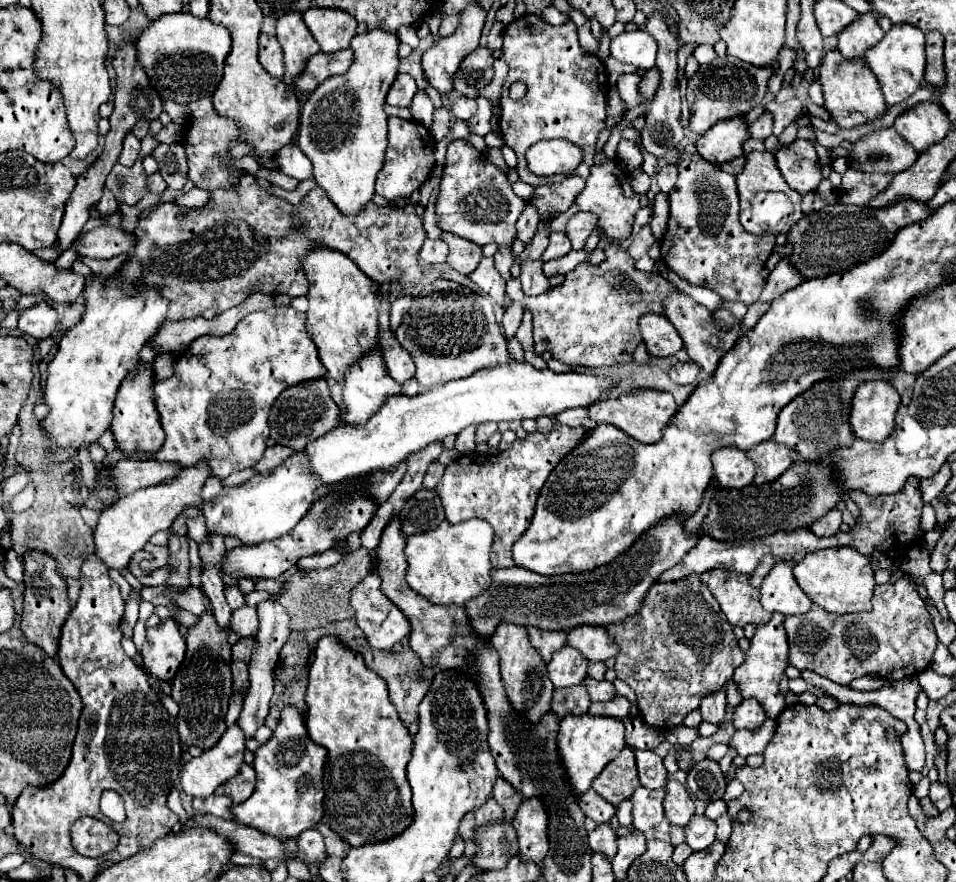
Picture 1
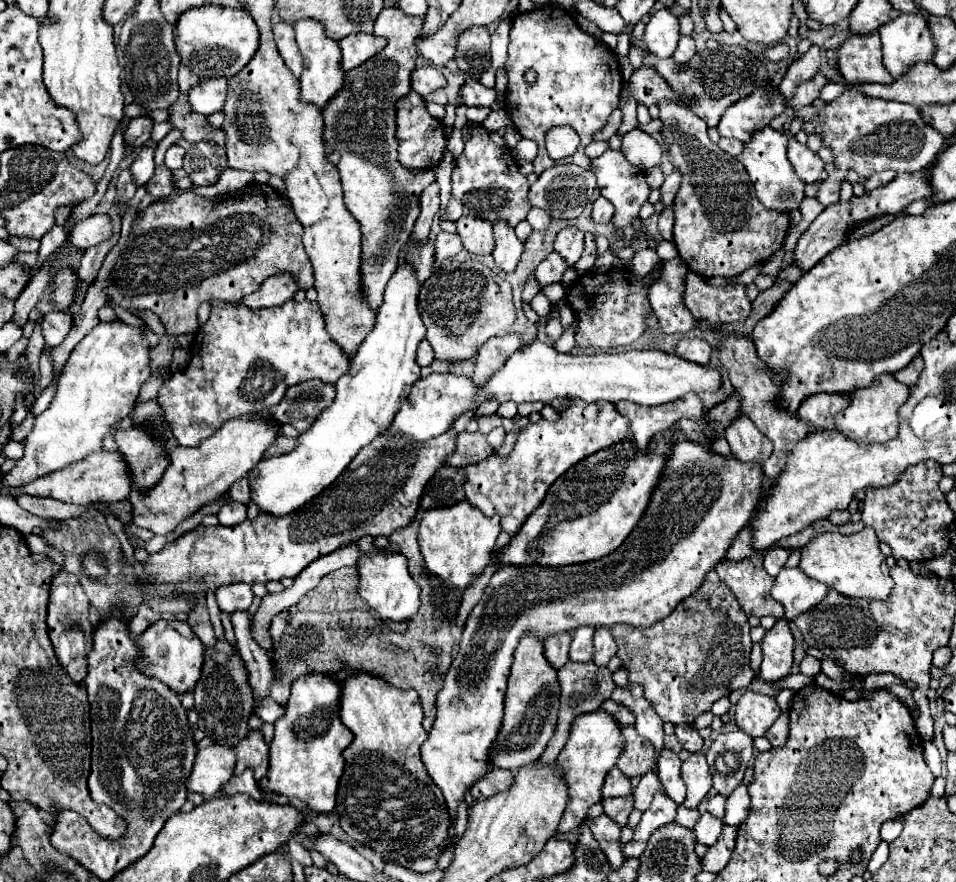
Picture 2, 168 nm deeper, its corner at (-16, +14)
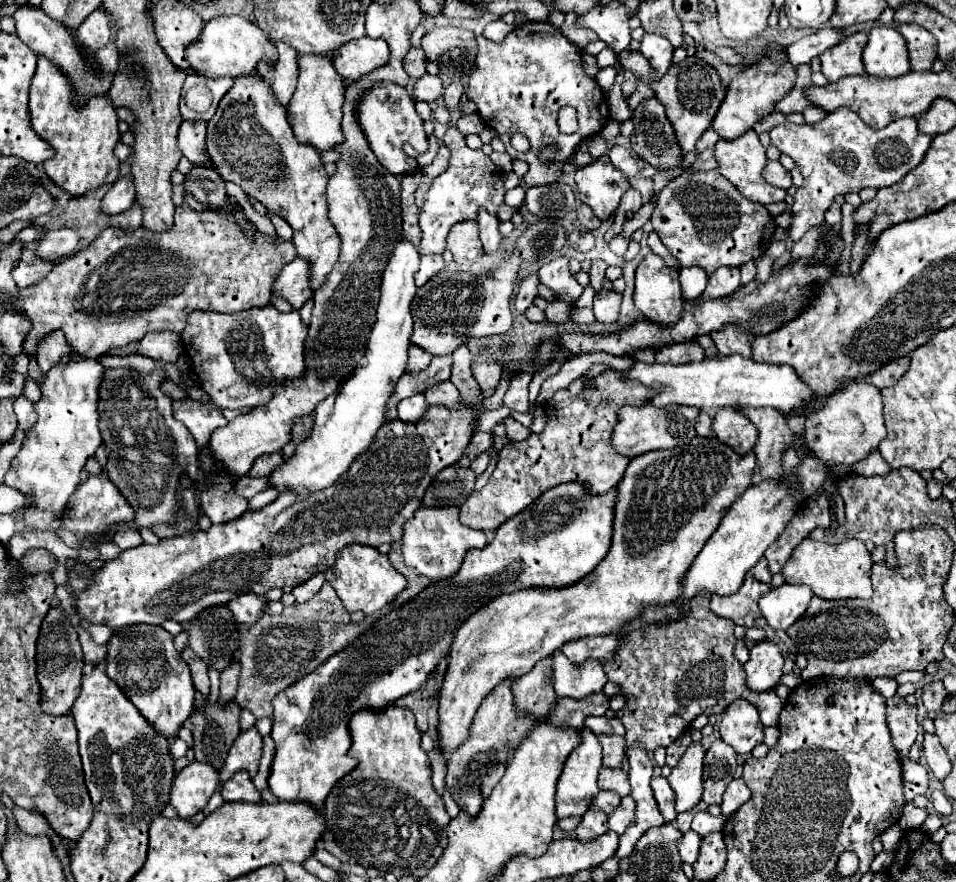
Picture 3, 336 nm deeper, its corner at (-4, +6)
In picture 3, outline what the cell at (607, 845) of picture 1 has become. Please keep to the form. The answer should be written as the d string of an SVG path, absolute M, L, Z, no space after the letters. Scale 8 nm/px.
M600 792L598 796L596 796L596 800L592 800L592 810L600 810L600 812L604 812L606 816L608 814L612 814L616 808L620 806L620 796L616 796L616 792Z

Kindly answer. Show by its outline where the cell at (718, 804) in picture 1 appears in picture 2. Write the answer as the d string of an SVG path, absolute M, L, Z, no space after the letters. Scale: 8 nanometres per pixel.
M720 794L712 796L712 798L708 800L708 812L710 812L712 816L724 818L724 802L726 802L726 798L724 798L724 796L720 796Z

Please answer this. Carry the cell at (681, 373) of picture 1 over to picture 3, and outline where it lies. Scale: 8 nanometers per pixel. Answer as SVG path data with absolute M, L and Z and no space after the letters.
M694 340L668 344L656 352L656 362L662 362L662 364L688 364L688 362L700 362L700 360L704 360L704 350Z

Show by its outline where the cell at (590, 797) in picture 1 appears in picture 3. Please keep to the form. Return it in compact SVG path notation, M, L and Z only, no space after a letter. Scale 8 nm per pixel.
M602 768L598 776L598 786L600 790L612 790L620 798L630 794L630 784L628 784L628 774L624 770L612 770L612 768Z

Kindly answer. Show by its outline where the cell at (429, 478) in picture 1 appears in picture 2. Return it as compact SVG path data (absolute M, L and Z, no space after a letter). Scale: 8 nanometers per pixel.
M462 432L458 434L458 444L456 452L448 456L450 466L468 466L468 464L478 464L480 460L486 460L494 450L488 446L486 436L482 432Z

